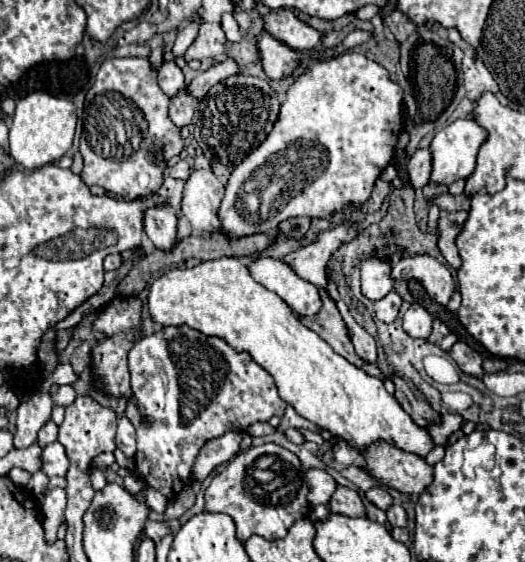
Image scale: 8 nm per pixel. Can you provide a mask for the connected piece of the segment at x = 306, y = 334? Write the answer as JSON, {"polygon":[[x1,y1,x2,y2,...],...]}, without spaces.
{"polygon":[[236,257,204,261,192,269,178,269,178,267,168,269,150,283,148,311,150,317,162,327,188,325,190,329,196,329,204,335,222,337,236,351,248,351,252,359,274,377,280,397,286,403,290,403,298,411,298,415,312,421,314,425,320,425,320,429,330,431,334,437,346,441,350,447,358,451,366,451,376,441,386,441,398,447,400,451,426,457,428,451,434,447,428,431,412,421,412,417,400,407,396,397,384,389,384,383,380,379,370,377,362,369,348,363,324,339,320,339,314,331,304,327,294,317,292,309,276,293,256,283,250,277,248,267,242,265,240,259]]}

